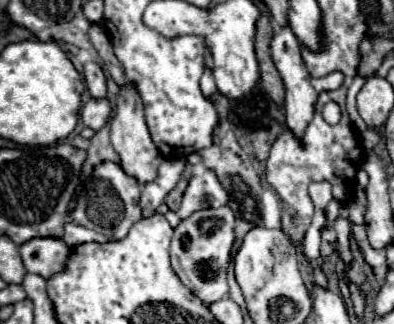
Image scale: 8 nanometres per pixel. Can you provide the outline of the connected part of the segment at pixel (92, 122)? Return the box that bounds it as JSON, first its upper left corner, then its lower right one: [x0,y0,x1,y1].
[81,98,111,130]

